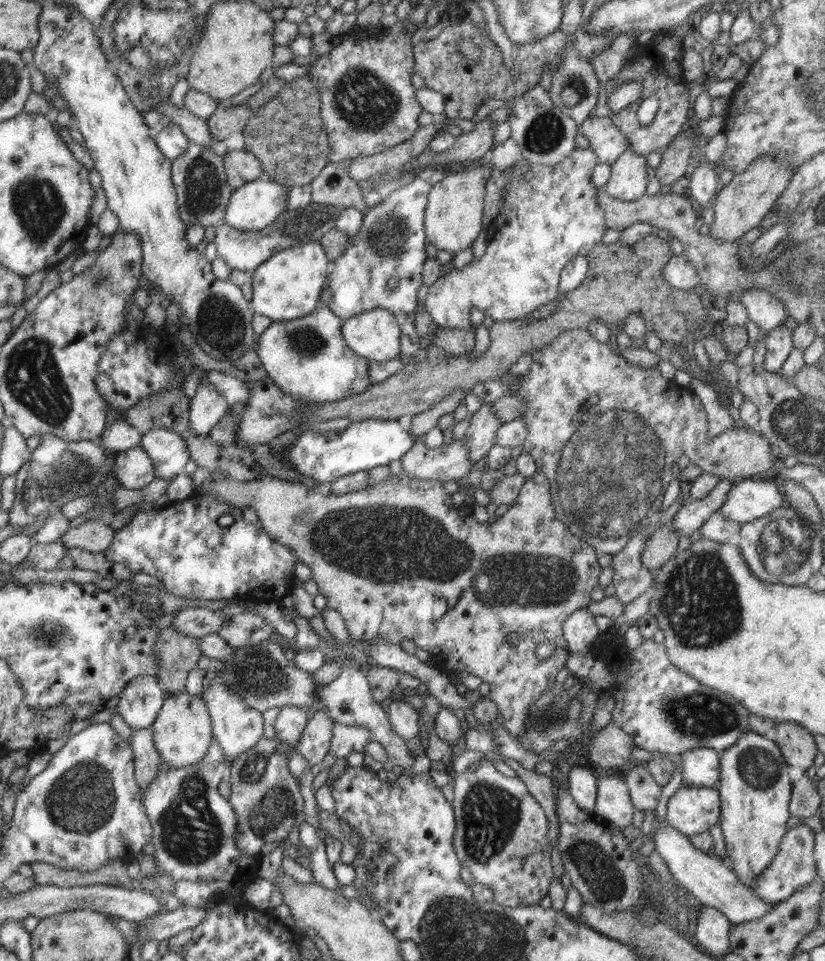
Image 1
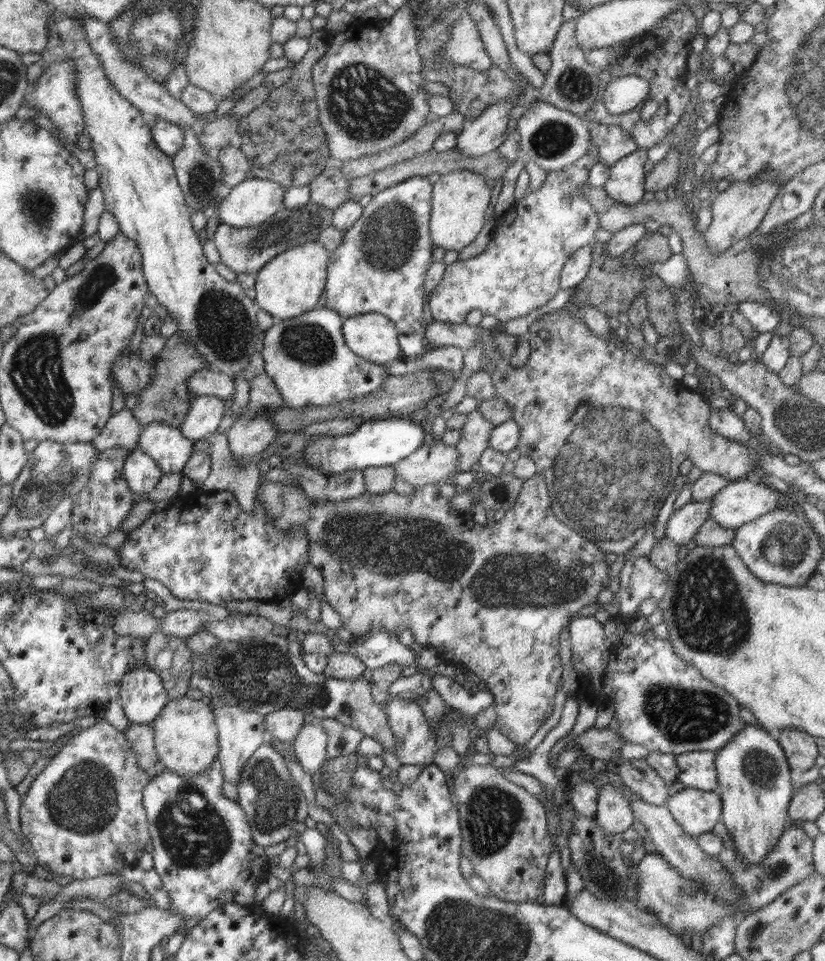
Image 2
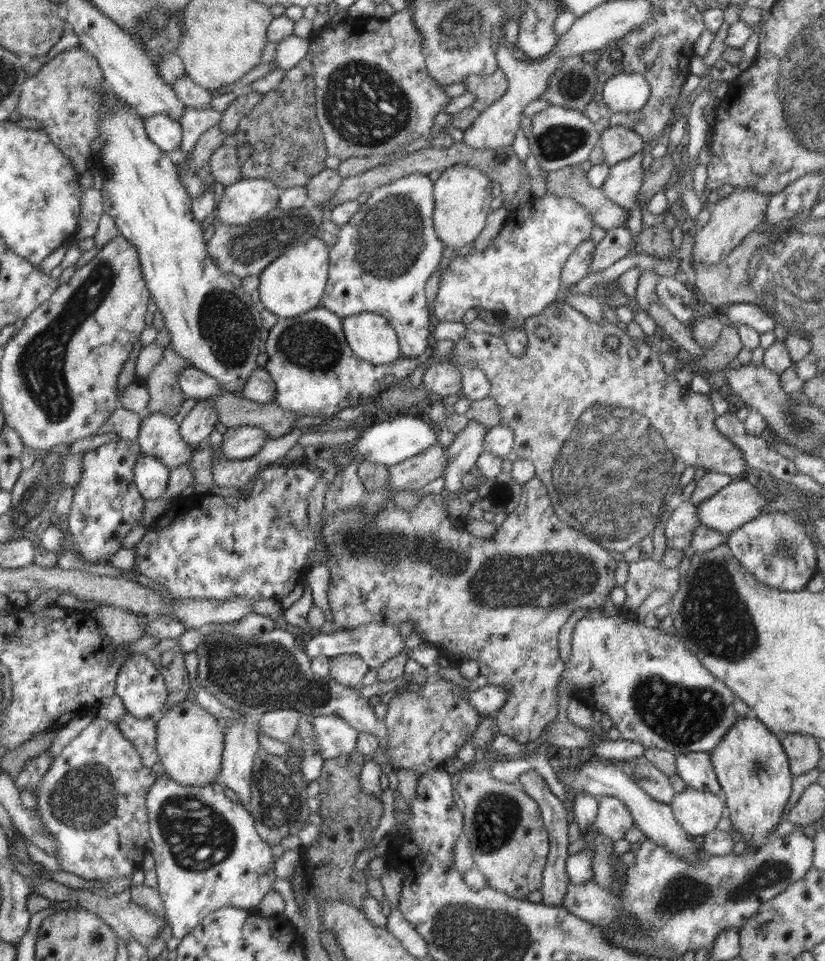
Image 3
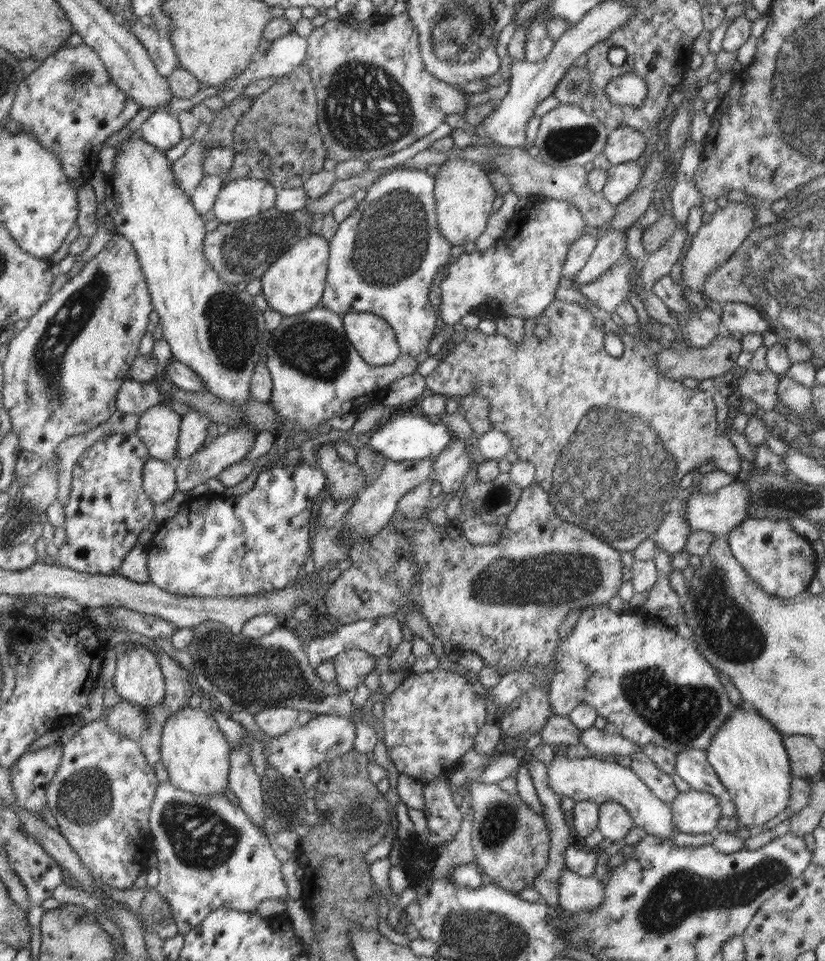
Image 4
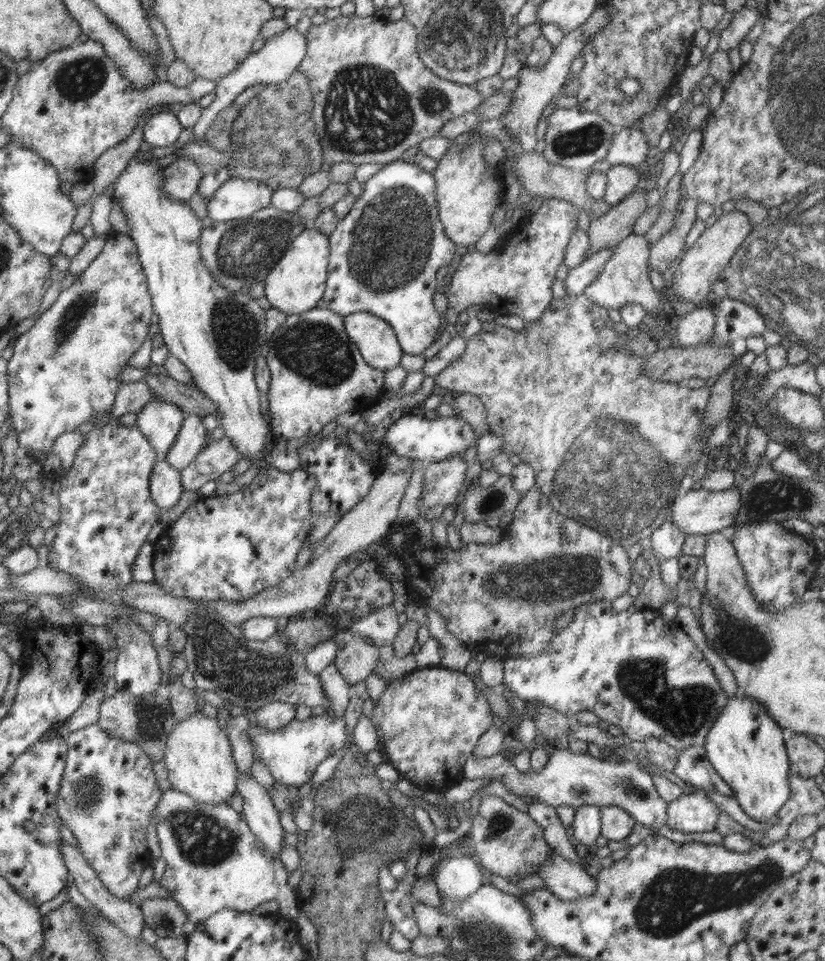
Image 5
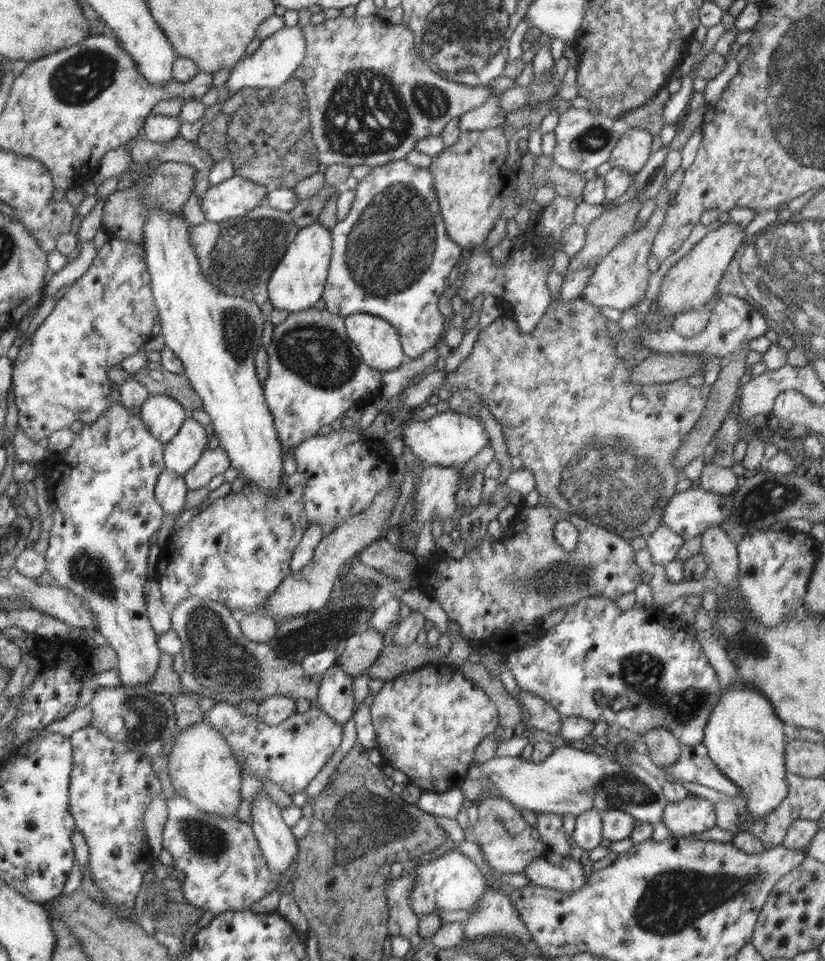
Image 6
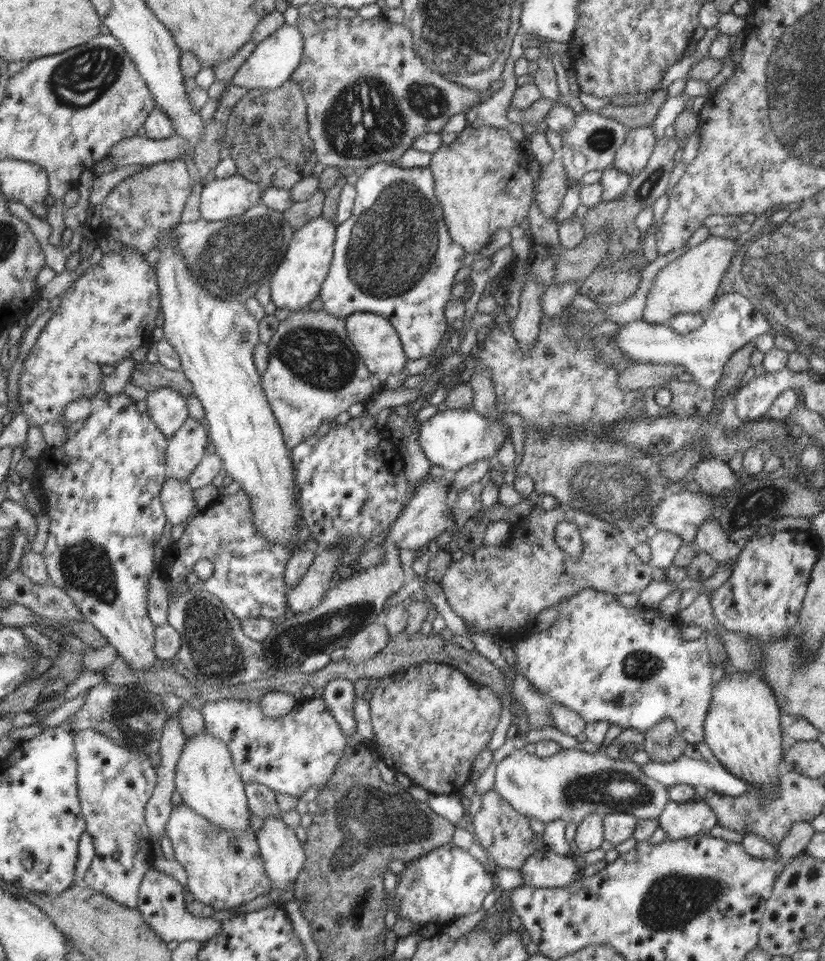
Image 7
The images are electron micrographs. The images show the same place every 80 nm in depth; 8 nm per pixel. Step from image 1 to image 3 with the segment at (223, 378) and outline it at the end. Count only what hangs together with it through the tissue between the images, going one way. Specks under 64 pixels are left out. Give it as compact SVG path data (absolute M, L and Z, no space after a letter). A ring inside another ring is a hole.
M184 367L178 373L176 382L187 398L193 398L197 402L223 394L220 392L221 387L218 386L218 382L214 378L210 378L206 372L202 373L196 368Z

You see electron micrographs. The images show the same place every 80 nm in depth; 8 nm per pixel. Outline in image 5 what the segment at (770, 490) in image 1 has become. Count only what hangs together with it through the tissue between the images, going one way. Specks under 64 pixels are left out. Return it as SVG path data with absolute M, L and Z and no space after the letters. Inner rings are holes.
M735 487L730 490L690 490L678 495L672 504L671 521L686 536L708 535L714 532L729 532L735 524L740 508L739 490Z

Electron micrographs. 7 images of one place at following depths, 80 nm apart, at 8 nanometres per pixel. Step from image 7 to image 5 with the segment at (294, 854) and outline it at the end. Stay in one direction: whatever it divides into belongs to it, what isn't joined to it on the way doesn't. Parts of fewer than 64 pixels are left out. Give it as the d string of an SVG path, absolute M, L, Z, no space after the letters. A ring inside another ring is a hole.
M240 772L237 774L236 790L243 800L243 820L272 858L280 860L281 851L287 847L283 839L286 831L268 791L251 774Z

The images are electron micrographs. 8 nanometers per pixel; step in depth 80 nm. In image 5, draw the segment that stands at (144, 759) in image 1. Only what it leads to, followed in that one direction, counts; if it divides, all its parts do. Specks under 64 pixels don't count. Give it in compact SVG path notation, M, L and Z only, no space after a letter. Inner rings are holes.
M160 686L158 691L142 696L120 691L117 691L114 696L103 696L97 723L103 731L106 731L106 734L135 742L148 755L150 762L158 762L164 758L166 738L169 737L170 731L178 722L172 712L168 695L167 686Z

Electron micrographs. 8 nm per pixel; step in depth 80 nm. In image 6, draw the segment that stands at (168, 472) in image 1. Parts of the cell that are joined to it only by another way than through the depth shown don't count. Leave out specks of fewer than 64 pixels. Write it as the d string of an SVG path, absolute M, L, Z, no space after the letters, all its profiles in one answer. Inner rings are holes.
M164 394L149 395L141 407L140 419L143 425L164 446L176 436L184 419L189 416L182 404Z

